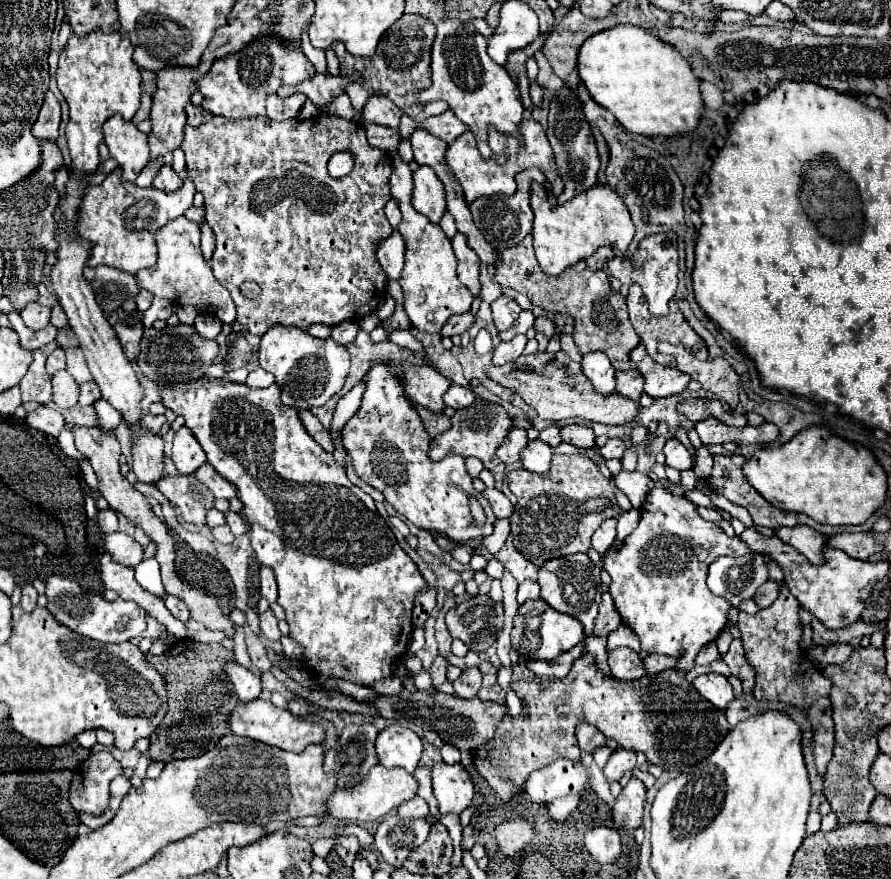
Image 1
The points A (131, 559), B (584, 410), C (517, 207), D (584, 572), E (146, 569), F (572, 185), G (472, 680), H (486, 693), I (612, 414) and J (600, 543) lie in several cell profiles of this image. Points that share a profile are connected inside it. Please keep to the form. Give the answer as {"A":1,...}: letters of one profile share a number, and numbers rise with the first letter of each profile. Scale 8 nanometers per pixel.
{"A":1,"B":2,"C":3,"D":4,"E":5,"F":6,"G":7,"H":8,"I":2,"J":9}

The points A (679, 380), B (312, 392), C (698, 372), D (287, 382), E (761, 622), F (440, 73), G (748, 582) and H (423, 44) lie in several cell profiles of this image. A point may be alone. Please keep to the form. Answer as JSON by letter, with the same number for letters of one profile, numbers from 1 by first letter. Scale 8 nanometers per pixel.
{"A":1,"B":2,"C":3,"D":2,"E":4,"F":5,"G":6,"H":7}

